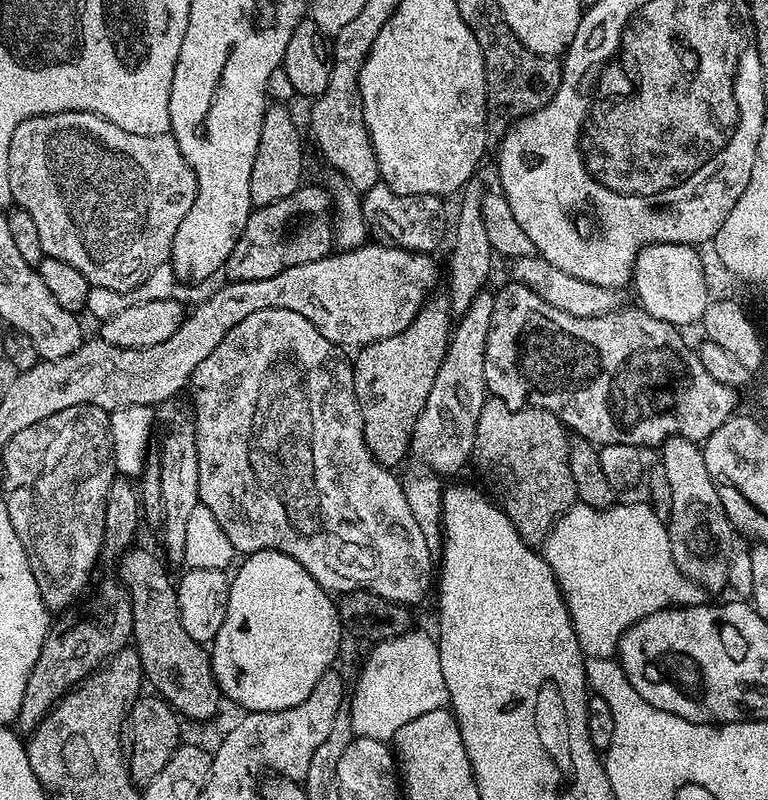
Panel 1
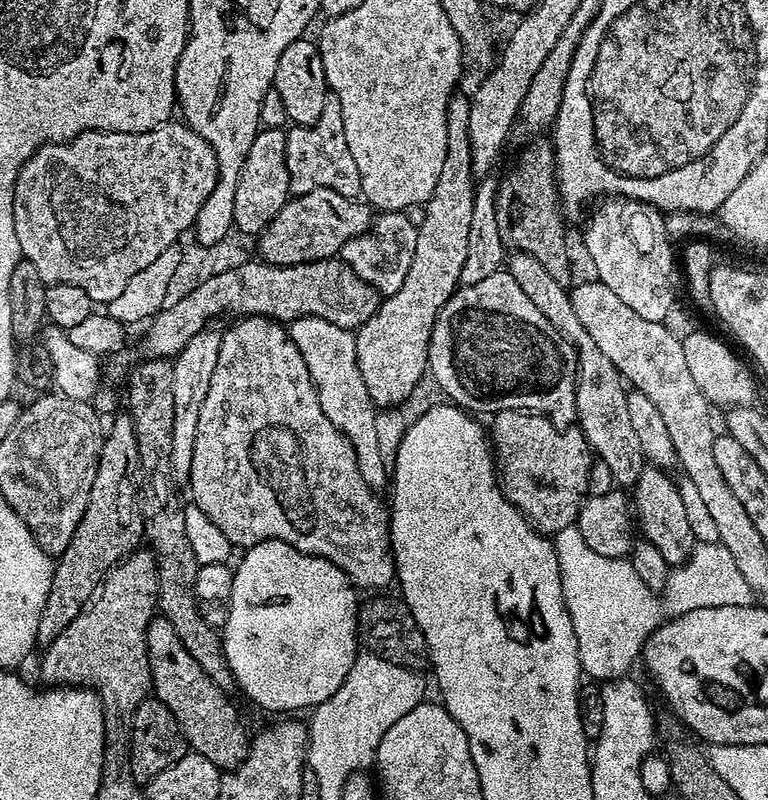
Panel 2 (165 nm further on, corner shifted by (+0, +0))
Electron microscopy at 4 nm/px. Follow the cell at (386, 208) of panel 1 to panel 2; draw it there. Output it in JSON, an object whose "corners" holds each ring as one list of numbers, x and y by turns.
{"corners":[[381,211,373,219,371,228,358,238,352,238,342,246,339,259,358,274,372,288,375,288,381,297,393,296,406,282,406,274,410,274,410,262,414,262,414,254,418,246,418,224,411,220,407,211]]}

